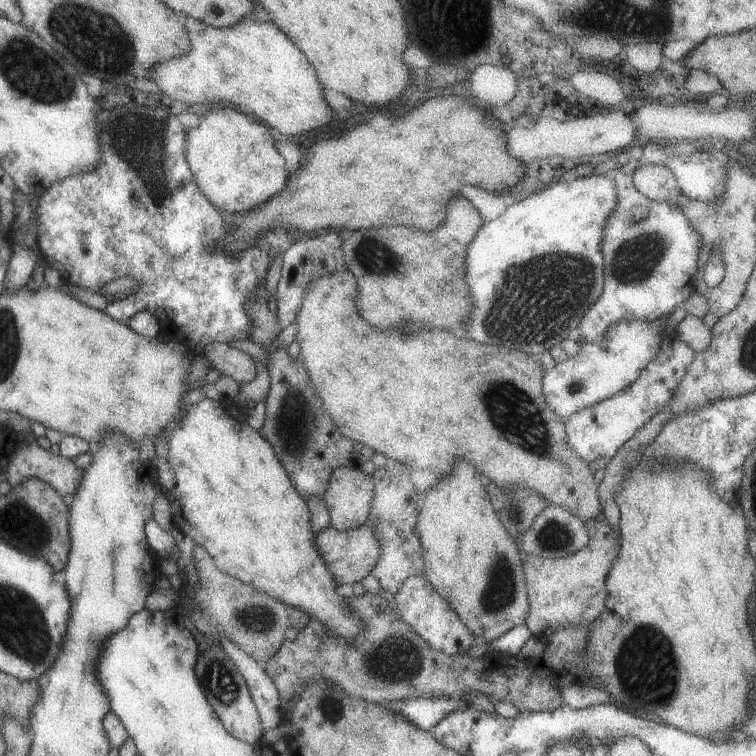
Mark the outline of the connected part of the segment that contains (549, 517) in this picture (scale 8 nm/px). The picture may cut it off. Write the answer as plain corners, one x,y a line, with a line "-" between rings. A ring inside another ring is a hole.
548,504
533,520
533,524
521,532
521,538
515,540
519,542
517,548
529,556
537,558
555,559
566,557
577,550
585,547
587,544
587,529
583,526
584,522
569,514
564,508
559,508
555,504

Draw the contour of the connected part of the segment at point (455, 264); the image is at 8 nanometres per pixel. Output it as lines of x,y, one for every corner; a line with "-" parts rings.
461,196
451,198
445,206
445,218
435,232
417,232
413,228
373,228
373,230
355,230
349,238
342,241
341,250
346,269
357,282
357,300
355,306
359,316
379,330
401,329
403,323
415,323
420,329
432,327
461,334
465,328
465,318
471,312
469,288
465,282
465,248
481,228
483,219
479,212

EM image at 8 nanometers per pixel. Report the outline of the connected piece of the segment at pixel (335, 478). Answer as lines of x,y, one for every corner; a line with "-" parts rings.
359,466
334,468
321,497
330,514
330,526
343,532
369,522
368,516
373,500
372,476
365,474

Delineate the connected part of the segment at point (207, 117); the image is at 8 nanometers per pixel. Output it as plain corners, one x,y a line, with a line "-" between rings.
212,106
211,110
199,117
196,126
186,129
186,163
194,176
201,194
222,214
241,214
265,204
273,194
285,186
287,170
285,160
279,156
267,128
250,115
229,106

